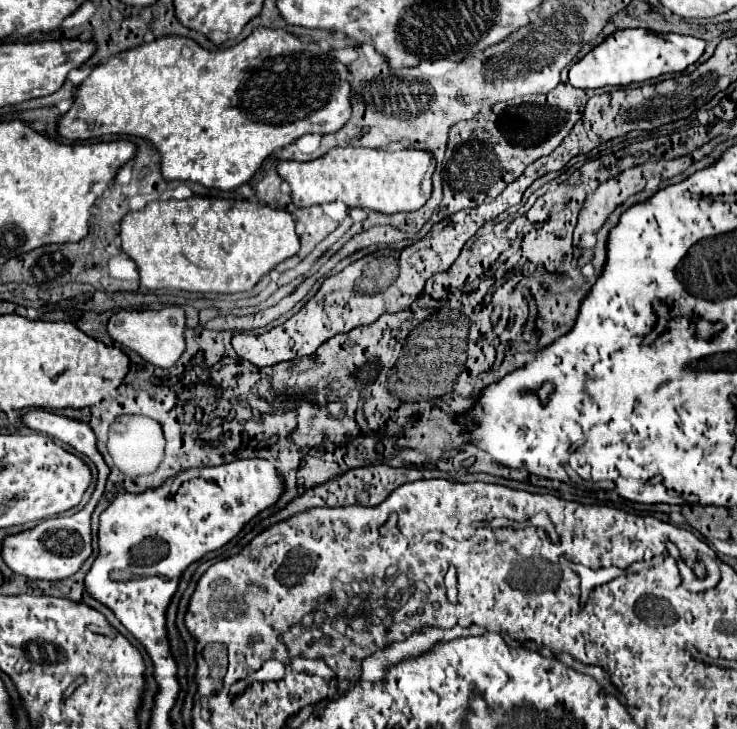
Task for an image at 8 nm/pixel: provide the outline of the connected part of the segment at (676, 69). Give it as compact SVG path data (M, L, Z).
M621 29L611 33L603 43L595 45L581 61L569 69L569 81L573 87L595 89L605 85L629 85L655 79L665 73L681 73L693 65L705 51L705 41L691 35L677 33L653 33L647 29Z

